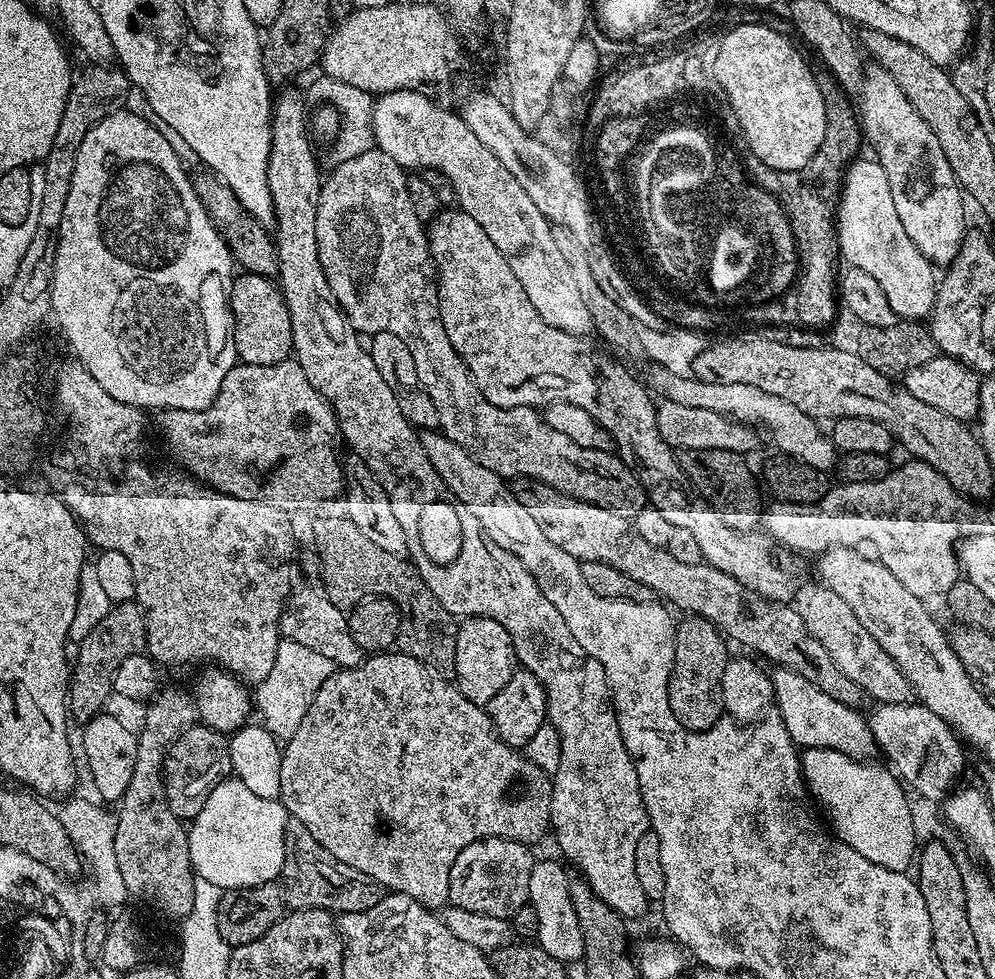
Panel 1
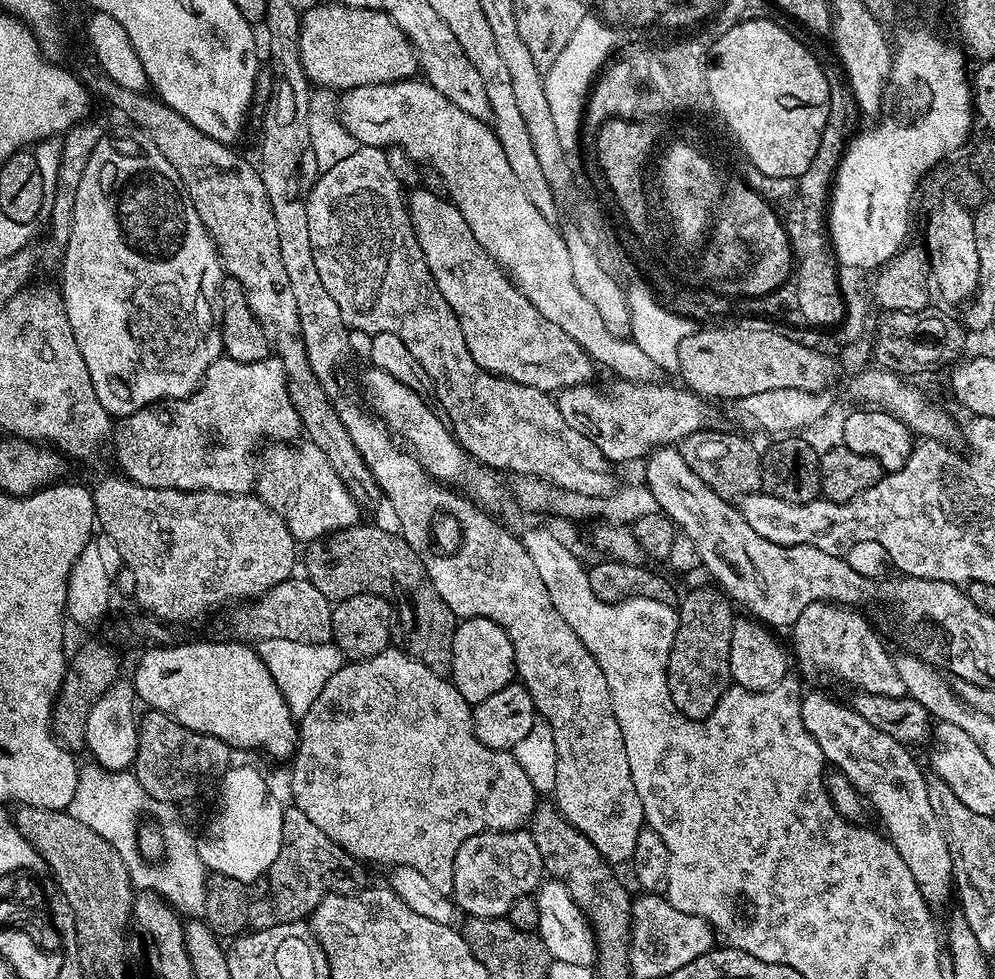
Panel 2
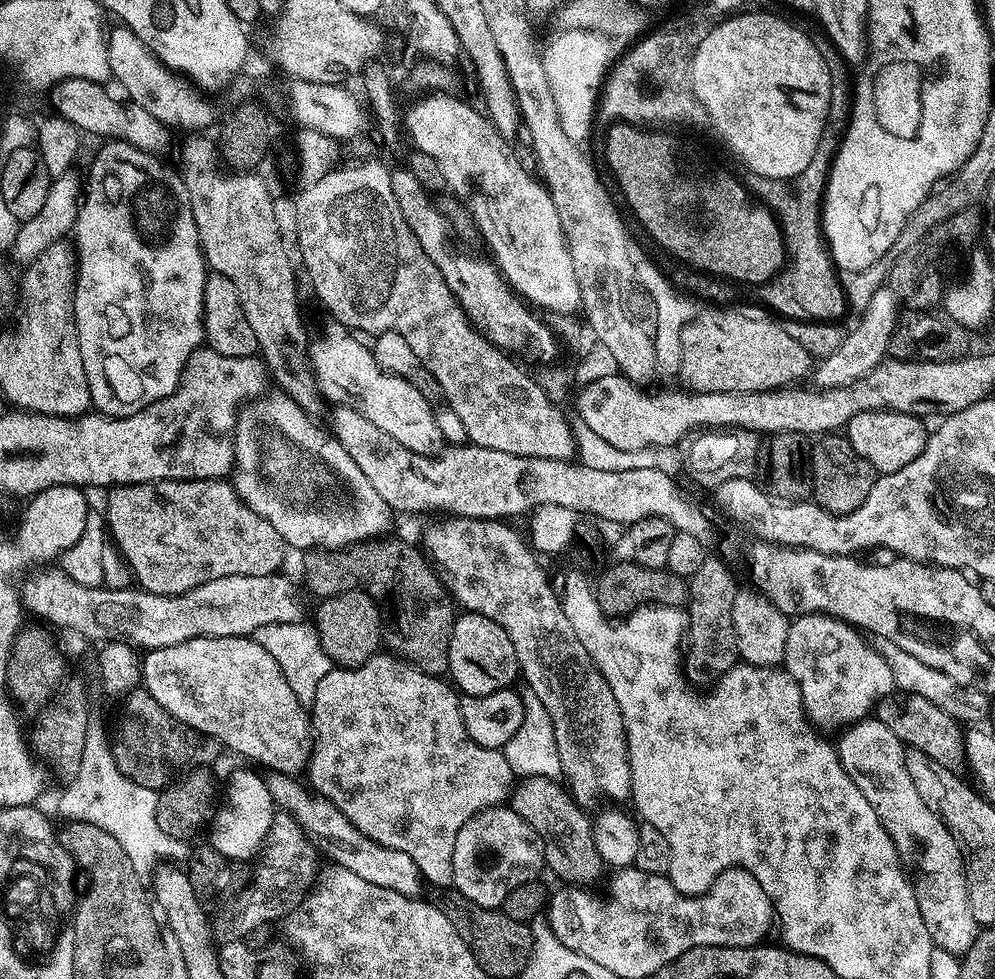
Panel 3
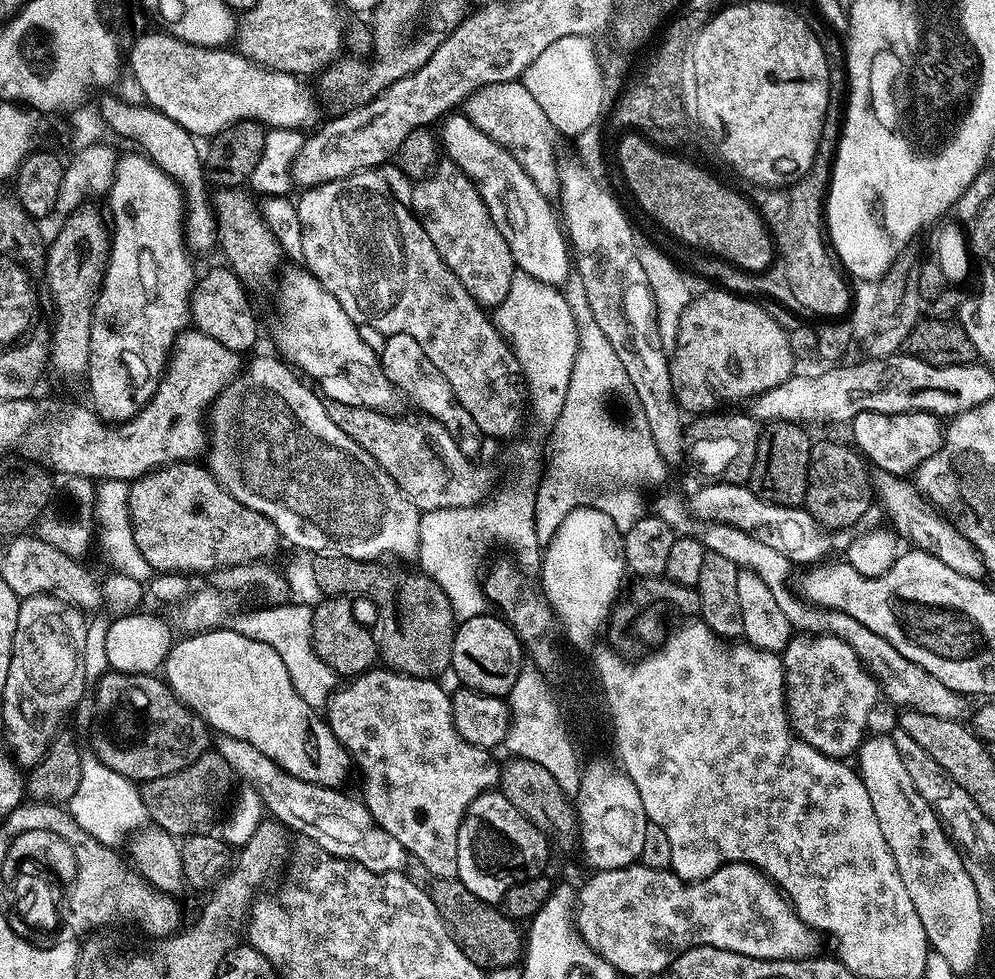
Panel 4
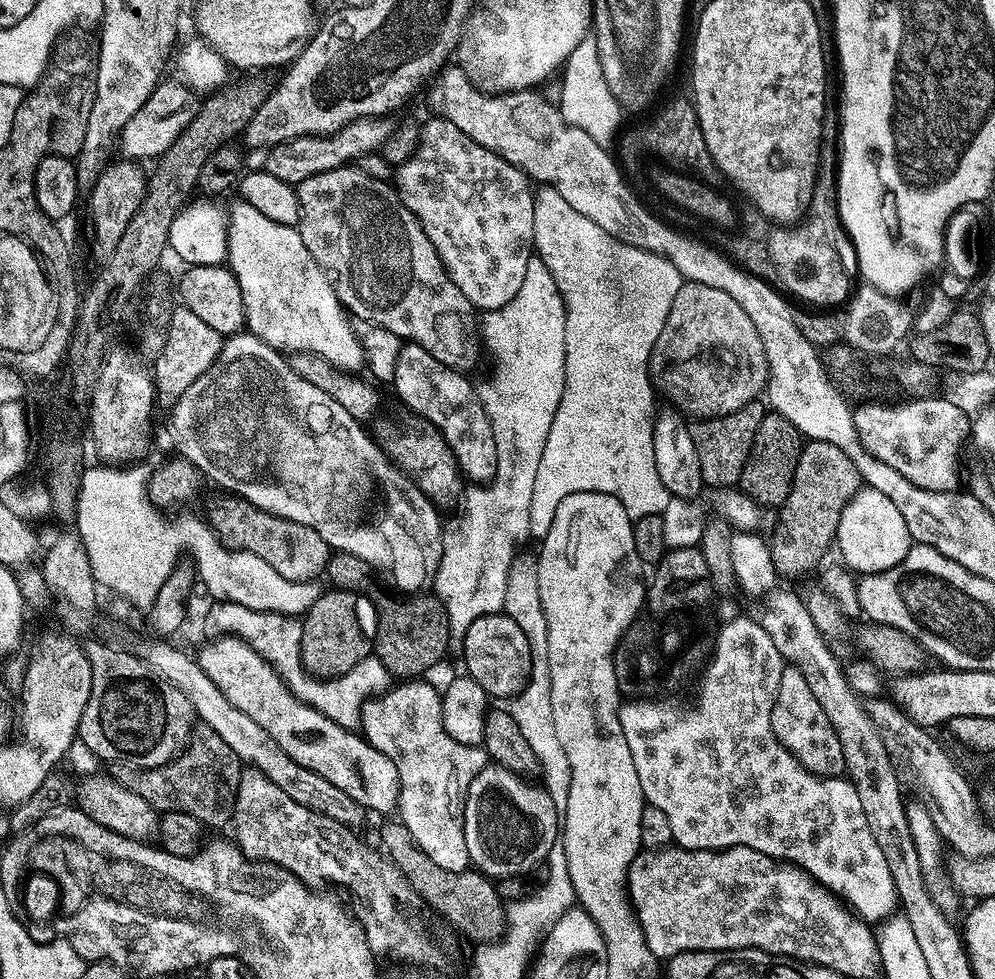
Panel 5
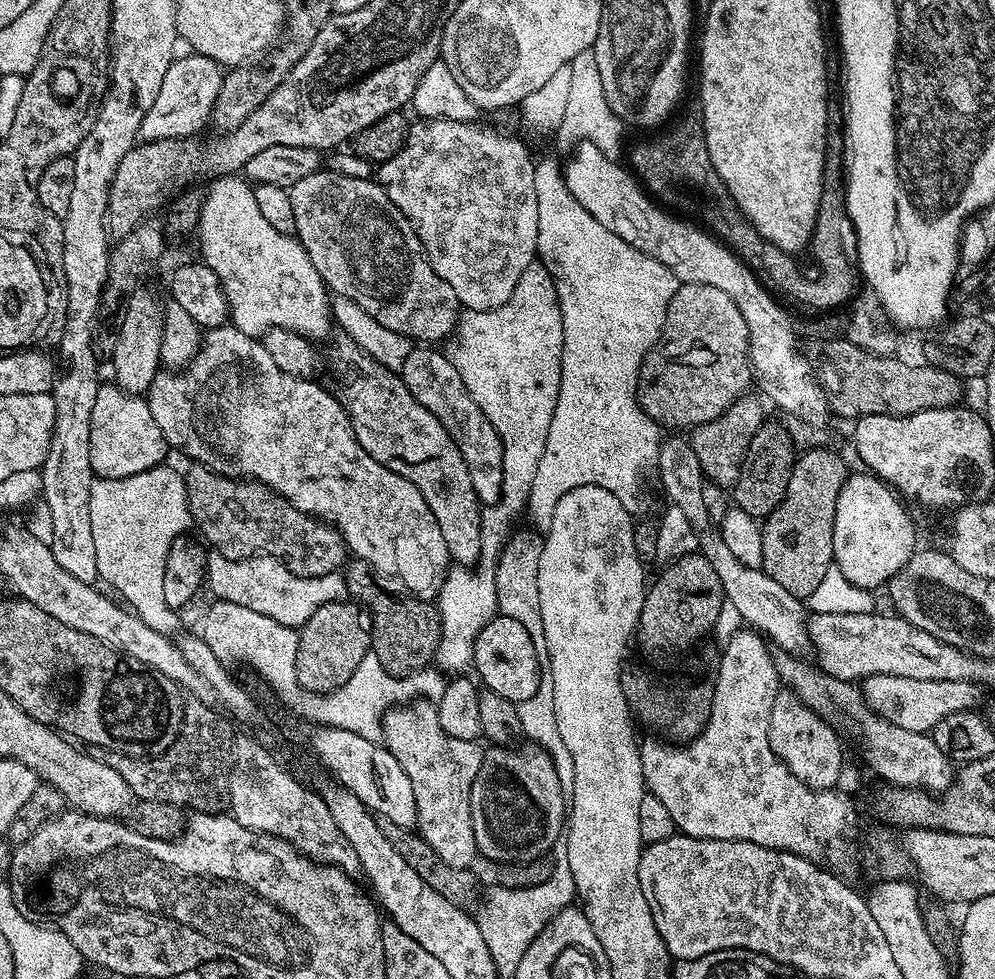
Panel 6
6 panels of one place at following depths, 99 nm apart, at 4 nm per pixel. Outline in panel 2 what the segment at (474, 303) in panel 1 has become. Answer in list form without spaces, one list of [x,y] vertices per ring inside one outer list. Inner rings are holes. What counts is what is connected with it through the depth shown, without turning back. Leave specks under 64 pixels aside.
[[[423,186],[413,187],[407,193],[406,203],[418,246],[422,246],[422,254],[426,258],[426,266],[430,266],[430,274],[438,290],[442,290],[442,298],[446,298],[446,302],[454,310],[458,326],[462,326],[466,346],[478,367],[549,394],[555,394],[561,388],[589,383],[593,379],[591,376],[594,362],[584,353],[582,346],[578,346],[578,342],[574,342],[574,338],[570,338],[566,330],[554,326],[550,318],[542,318],[542,314],[534,310],[530,298],[526,298],[526,294],[516,286],[512,277],[480,245],[478,238],[474,238],[474,230],[470,230],[466,218],[462,218],[458,206],[447,195],[431,193]]]

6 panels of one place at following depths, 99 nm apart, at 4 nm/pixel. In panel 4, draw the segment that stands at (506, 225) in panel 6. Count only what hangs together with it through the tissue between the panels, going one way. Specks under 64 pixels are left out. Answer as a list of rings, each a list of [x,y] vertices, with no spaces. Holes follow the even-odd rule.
[[[441,159],[424,179],[412,186],[410,207],[421,226],[430,234],[434,250],[450,266],[450,270],[466,286],[466,290],[485,309],[496,305],[510,294],[512,275],[517,272],[512,250],[500,232],[475,181],[451,159]]]

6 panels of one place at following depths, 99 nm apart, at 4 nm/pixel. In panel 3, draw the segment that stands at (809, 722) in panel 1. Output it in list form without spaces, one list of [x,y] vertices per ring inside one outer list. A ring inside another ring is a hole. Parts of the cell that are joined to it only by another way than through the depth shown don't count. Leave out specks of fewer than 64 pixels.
[[[875,718],[860,720],[846,728],[841,736],[843,737],[836,749],[843,768],[873,807],[879,821],[883,823],[883,828],[890,834],[898,850],[900,863],[910,873],[912,889],[916,891],[918,910],[922,910],[922,922],[926,922],[926,930],[929,931],[932,942],[935,947],[955,954],[968,952],[976,937],[978,925],[974,922],[974,913],[970,908],[968,879],[964,873],[964,853],[938,813],[930,810],[918,793],[914,781],[906,770],[904,754],[906,746],[896,734],[891,733],[885,723]]]

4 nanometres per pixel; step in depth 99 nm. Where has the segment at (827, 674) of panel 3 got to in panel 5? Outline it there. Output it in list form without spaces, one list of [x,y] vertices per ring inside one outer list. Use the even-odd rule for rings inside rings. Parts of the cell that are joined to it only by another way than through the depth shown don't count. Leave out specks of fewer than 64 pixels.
[[[786,666],[782,670],[782,682],[778,686],[778,698],[774,702],[774,710],[770,714],[770,726],[774,726],[774,734],[806,770],[816,776],[845,775],[845,759],[842,756],[842,745],[835,733],[834,726],[814,698],[806,678],[795,666]]]

